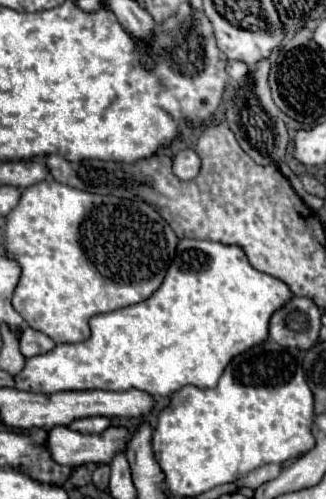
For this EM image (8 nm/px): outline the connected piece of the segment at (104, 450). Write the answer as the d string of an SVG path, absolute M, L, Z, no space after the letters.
M52 427L46 433L46 447L58 465L80 467L84 463L110 463L114 453L126 447L128 431L108 427L96 435L84 435L68 427Z

